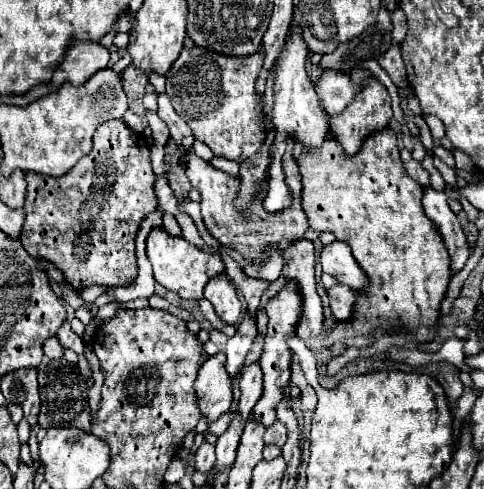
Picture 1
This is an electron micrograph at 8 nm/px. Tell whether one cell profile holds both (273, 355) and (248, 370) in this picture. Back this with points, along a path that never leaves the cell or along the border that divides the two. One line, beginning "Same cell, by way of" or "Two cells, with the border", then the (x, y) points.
Two cells, with the border (250, 418), (253, 407), (256, 407), (257, 401), (261, 398), (263, 392), (263, 372), (259, 362)

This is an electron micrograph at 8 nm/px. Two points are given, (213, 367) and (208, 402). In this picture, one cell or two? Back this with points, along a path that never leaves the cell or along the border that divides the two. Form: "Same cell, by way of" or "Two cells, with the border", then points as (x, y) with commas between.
Same cell, by way of (215, 385)

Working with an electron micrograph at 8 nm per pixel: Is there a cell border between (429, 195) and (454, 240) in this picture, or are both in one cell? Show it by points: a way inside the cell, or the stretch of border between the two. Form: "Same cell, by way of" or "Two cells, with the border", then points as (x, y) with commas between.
Same cell, by way of (445, 211), (451, 235)

